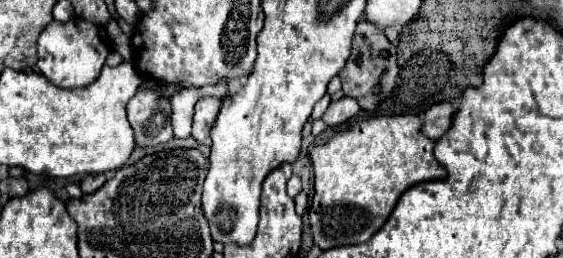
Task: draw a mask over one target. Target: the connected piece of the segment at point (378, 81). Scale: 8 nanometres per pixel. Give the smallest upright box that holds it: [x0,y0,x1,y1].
[339,20,399,110]

